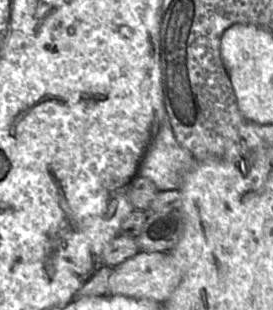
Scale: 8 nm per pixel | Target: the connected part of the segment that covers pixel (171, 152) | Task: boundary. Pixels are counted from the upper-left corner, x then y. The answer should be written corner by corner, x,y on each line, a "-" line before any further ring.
164,109
164,117
140,162
138,174
150,179
159,192
178,190
184,173
197,162
176,140

